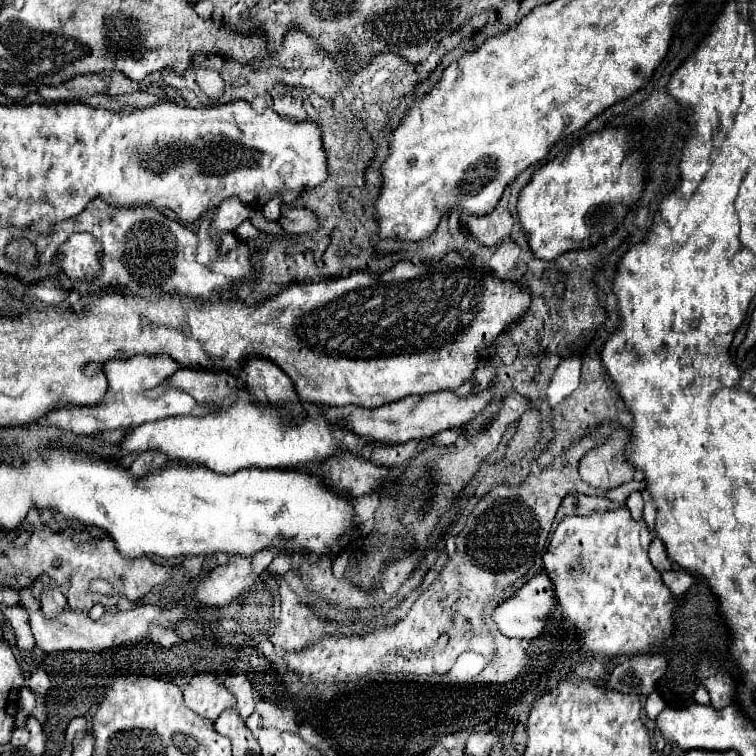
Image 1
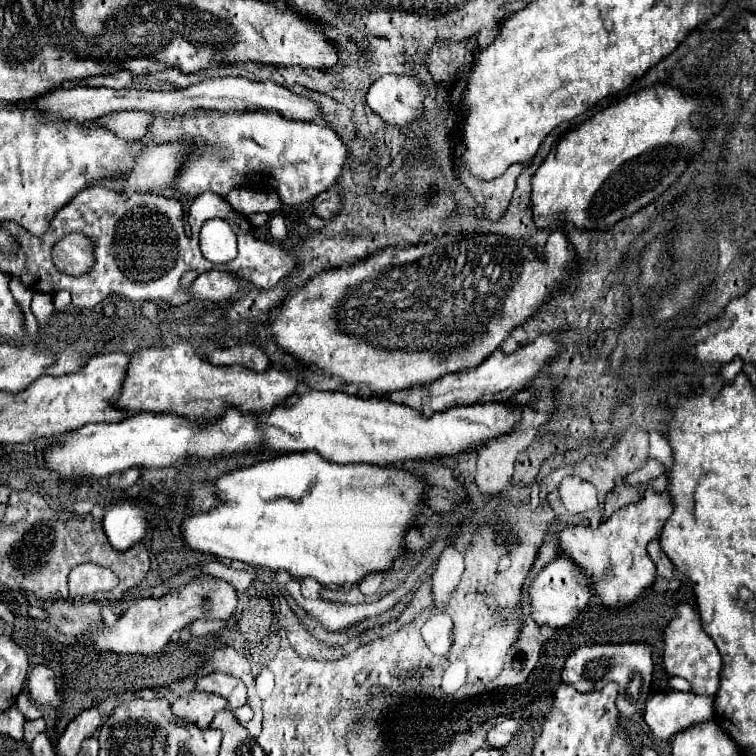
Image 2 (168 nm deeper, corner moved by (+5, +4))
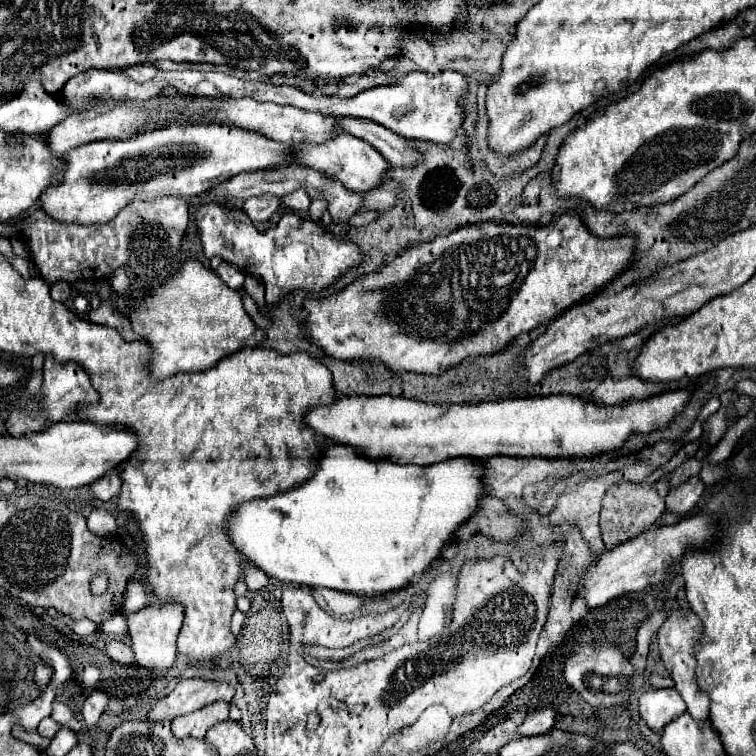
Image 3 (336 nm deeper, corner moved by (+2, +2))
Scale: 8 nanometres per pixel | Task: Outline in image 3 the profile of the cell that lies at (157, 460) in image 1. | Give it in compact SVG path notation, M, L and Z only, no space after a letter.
M110 471L106 473L104 477L96 479L92 485L90 485L90 491L96 499L100 501L110 501L112 497L116 497L120 493L120 477L118 477L118 471Z

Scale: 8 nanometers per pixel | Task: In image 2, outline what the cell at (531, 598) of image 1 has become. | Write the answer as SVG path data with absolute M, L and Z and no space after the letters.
M557 557L547 567L543 567L529 587L531 617L541 627L545 625L563 627L571 623L579 615L579 611L589 603L589 599L591 599L591 593L587 591L587 579L579 575L579 569L567 557Z

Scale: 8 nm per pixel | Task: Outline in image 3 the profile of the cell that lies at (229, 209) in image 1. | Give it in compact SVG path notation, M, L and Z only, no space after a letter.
M298 189L298 191L282 197L282 205L290 207L290 209L294 209L294 211L308 211L310 201L312 201L312 199L308 197L308 193L306 193L304 189Z

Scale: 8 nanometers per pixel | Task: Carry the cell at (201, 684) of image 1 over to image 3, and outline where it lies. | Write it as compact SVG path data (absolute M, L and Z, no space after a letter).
M218 701L214 705L208 705L208 707L202 707L194 713L188 713L188 715L182 715L182 717L176 717L172 721L172 733L178 737L178 739L184 739L184 737L196 737L196 739L204 739L206 731L220 723L220 721L226 721L228 719L228 703L224 701Z

